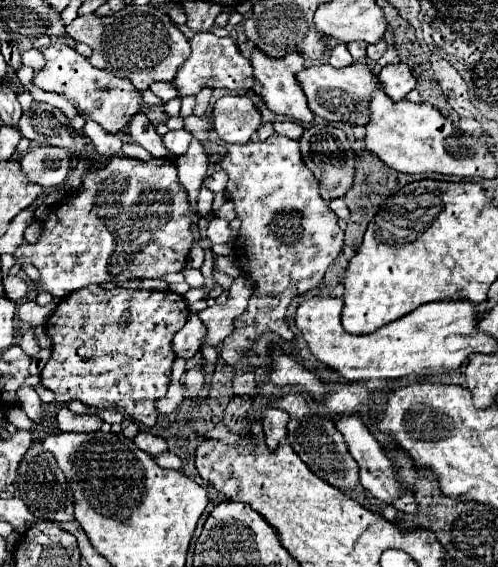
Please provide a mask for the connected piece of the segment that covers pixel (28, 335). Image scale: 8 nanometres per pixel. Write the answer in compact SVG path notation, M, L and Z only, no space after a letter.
M27 329L27 331L23 333L23 337L21 337L21 349L23 349L23 353L29 355L29 357L35 357L35 355L39 353L39 345L37 345L37 341L35 341L33 329Z

